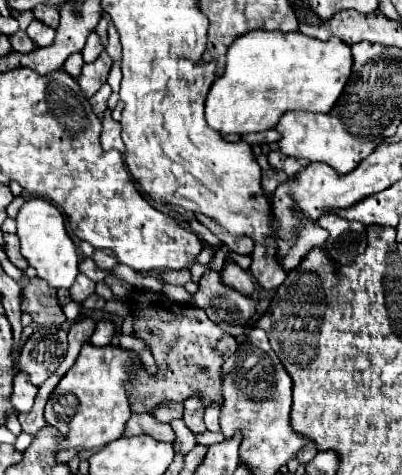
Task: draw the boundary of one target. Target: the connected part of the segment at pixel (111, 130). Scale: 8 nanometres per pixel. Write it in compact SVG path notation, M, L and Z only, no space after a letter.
M110 109L104 111L104 117L102 117L102 147L106 149L118 149L120 153L124 153L124 145L122 145L122 139L120 139L120 123L118 121L112 121L110 117Z

